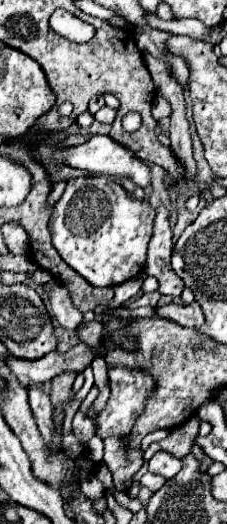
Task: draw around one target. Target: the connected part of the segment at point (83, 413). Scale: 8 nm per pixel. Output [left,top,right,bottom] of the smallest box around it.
[73,386,99,444]

